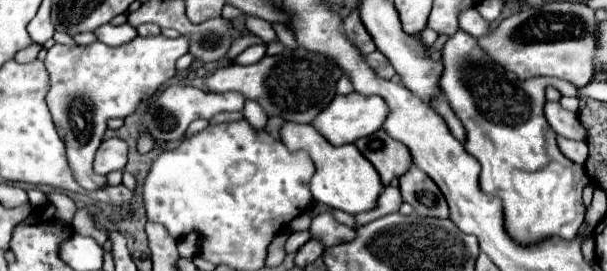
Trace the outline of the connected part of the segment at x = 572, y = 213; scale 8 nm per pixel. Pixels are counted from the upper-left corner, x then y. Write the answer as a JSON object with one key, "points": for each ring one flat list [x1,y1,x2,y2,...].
{"points":[[461,29,443,47,443,67,439,87,467,131,467,153,481,163,479,187,503,203,509,237,519,245,533,245,547,237,575,239,585,215,581,191,589,177,581,165,563,157,555,143,555,131,545,121,543,105,549,79,519,81,495,65,479,49,477,39]]}

